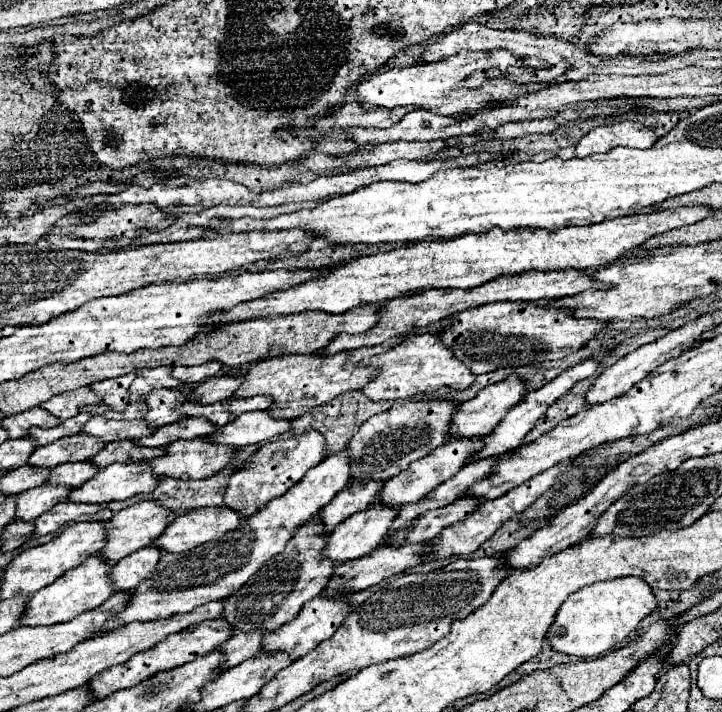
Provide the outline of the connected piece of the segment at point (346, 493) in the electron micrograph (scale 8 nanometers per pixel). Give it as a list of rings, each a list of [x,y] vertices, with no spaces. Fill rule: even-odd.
[[[350,482],[344,490],[340,490],[336,498],[318,512],[318,518],[324,524],[324,532],[330,534],[342,520],[372,506],[380,486],[382,482]]]

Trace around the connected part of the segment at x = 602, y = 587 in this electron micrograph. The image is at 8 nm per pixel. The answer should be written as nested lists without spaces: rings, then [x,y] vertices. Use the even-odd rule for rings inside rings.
[[[616,578],[616,580],[596,582],[596,584],[584,586],[582,590],[570,594],[568,600],[556,612],[556,618],[554,618],[554,622],[552,622],[550,630],[548,630],[550,646],[556,652],[572,654],[572,656],[578,656],[578,658],[596,658],[596,656],[602,656],[608,650],[612,650],[612,646],[616,646],[618,642],[622,642],[624,638],[628,638],[628,634],[640,624],[640,620],[646,618],[650,612],[656,610],[656,604],[658,602],[656,602],[652,590],[640,578]]]

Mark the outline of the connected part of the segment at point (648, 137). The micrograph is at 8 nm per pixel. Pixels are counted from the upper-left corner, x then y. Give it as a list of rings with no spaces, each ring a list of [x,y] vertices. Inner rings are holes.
[[[622,120],[614,122],[612,126],[598,126],[592,128],[576,146],[574,156],[590,156],[594,152],[610,152],[616,146],[628,146],[628,148],[652,148],[656,144],[658,136],[650,126],[644,126],[640,122]]]

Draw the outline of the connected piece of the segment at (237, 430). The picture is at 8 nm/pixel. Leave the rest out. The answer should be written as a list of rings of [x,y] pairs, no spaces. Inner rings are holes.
[[[268,410],[262,412],[248,412],[238,416],[232,424],[226,424],[216,432],[216,436],[208,436],[208,440],[216,440],[228,446],[246,446],[258,444],[272,436],[280,436],[292,428],[290,420],[274,418]]]

